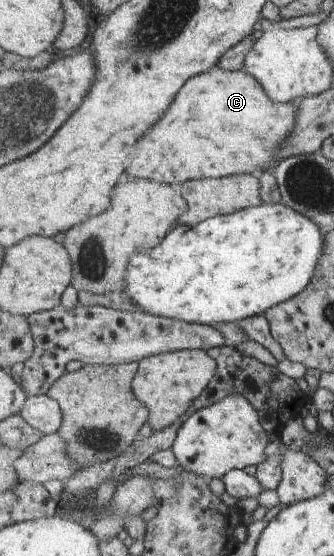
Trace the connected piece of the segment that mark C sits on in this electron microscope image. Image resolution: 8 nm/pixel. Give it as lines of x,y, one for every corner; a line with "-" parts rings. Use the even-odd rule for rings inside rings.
217,64
181,87
181,96
165,120
137,142
129,174
179,187
192,180
259,175
275,169
281,162
278,153
296,130
299,103
278,103
245,68
230,71

